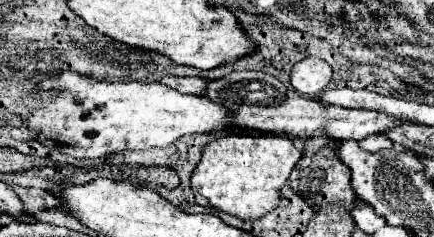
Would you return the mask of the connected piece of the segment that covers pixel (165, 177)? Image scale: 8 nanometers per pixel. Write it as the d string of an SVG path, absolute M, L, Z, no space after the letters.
M150 167L150 183L176 189L180 185L180 177L172 167Z

